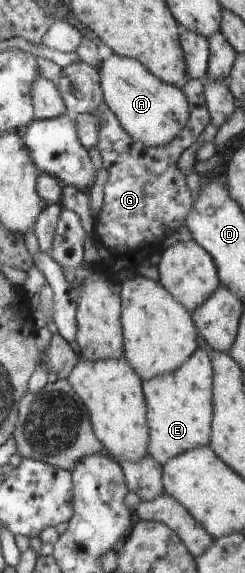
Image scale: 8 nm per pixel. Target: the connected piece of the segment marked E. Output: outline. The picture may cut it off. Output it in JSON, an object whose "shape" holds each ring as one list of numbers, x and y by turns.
{"shape":[[199,346,175,372,142,381,142,391,147,405,148,452,155,462,164,465,174,456,210,444,213,416,212,386,211,358,209,352]]}

